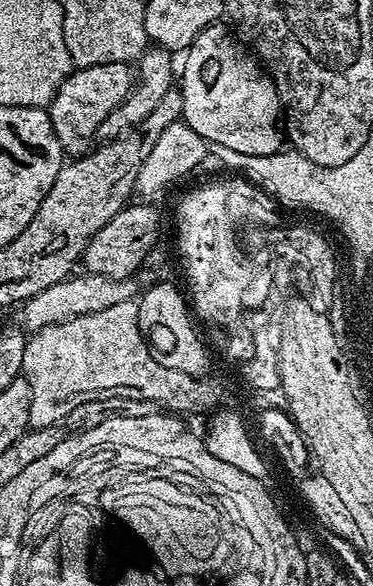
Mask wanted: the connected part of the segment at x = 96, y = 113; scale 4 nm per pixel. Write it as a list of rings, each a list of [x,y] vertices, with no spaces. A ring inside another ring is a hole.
[[[127,63],[72,68],[65,80],[59,84],[49,106],[53,131],[68,158],[82,157],[92,148],[92,138],[95,137],[97,127],[105,119],[105,115],[109,115],[109,111],[117,108],[131,93],[132,84],[133,69]]]

